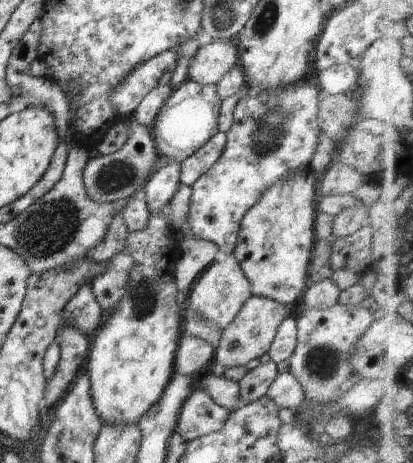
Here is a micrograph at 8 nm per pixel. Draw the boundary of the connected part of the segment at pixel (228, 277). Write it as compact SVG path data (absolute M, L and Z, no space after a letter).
M231 255L223 262L212 262L206 271L189 287L188 298L184 308L194 310L205 320L214 322L223 329L233 321L244 302L251 296L251 285L240 264Z

